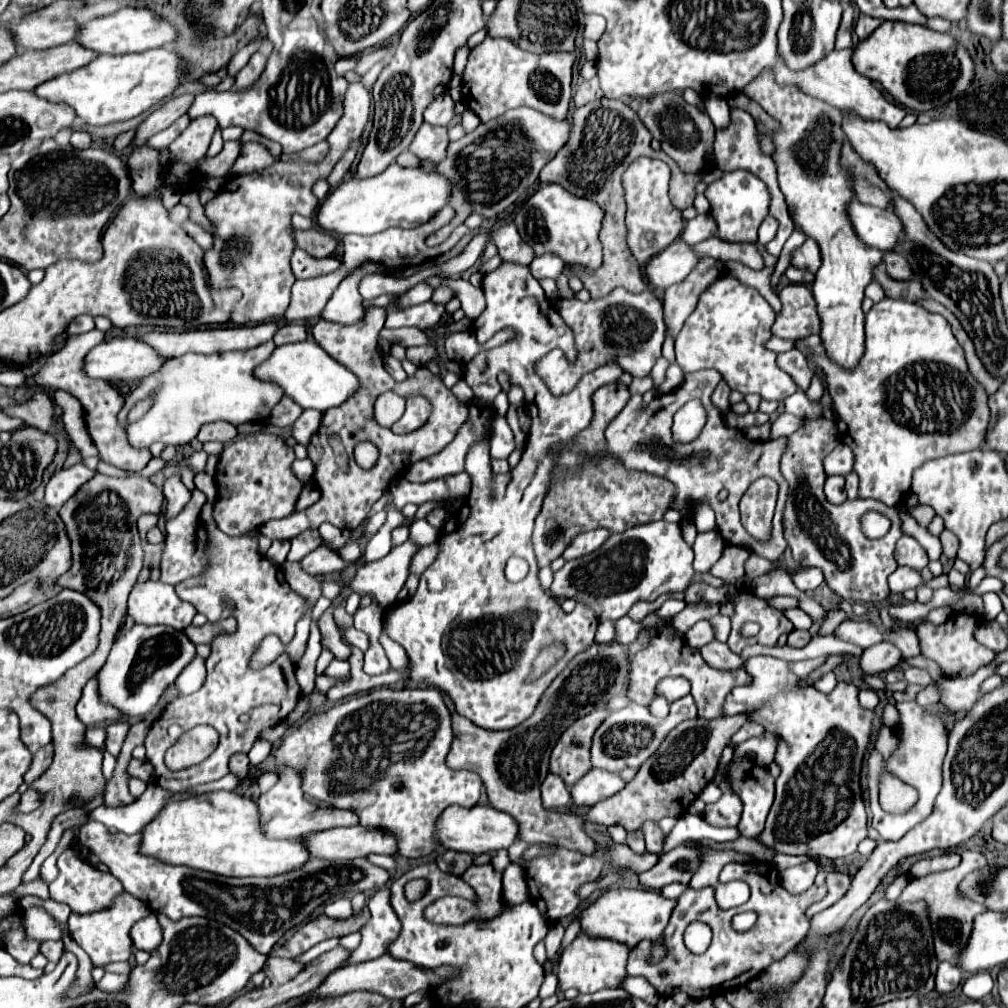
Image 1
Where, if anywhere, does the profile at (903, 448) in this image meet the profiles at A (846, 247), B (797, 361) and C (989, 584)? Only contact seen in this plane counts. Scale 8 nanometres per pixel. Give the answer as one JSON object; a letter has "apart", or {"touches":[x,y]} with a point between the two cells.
{"A":{"touches":[835,360]},"B":{"touches":[801,352]},"C":"apart"}

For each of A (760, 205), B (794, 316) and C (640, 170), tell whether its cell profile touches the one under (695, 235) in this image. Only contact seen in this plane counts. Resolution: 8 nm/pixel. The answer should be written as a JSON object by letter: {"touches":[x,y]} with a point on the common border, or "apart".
{"A":{"touches":[715,221]},"B":"apart","C":{"touches":[683,229]}}

